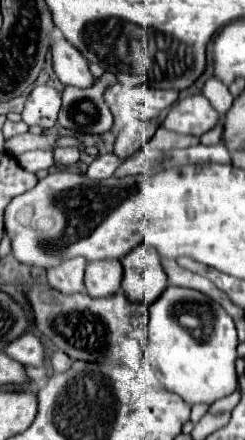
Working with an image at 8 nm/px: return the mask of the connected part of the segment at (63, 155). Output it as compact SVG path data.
M56 148L54 160L60 164L72 164L72 162L80 160L80 150L78 148Z

